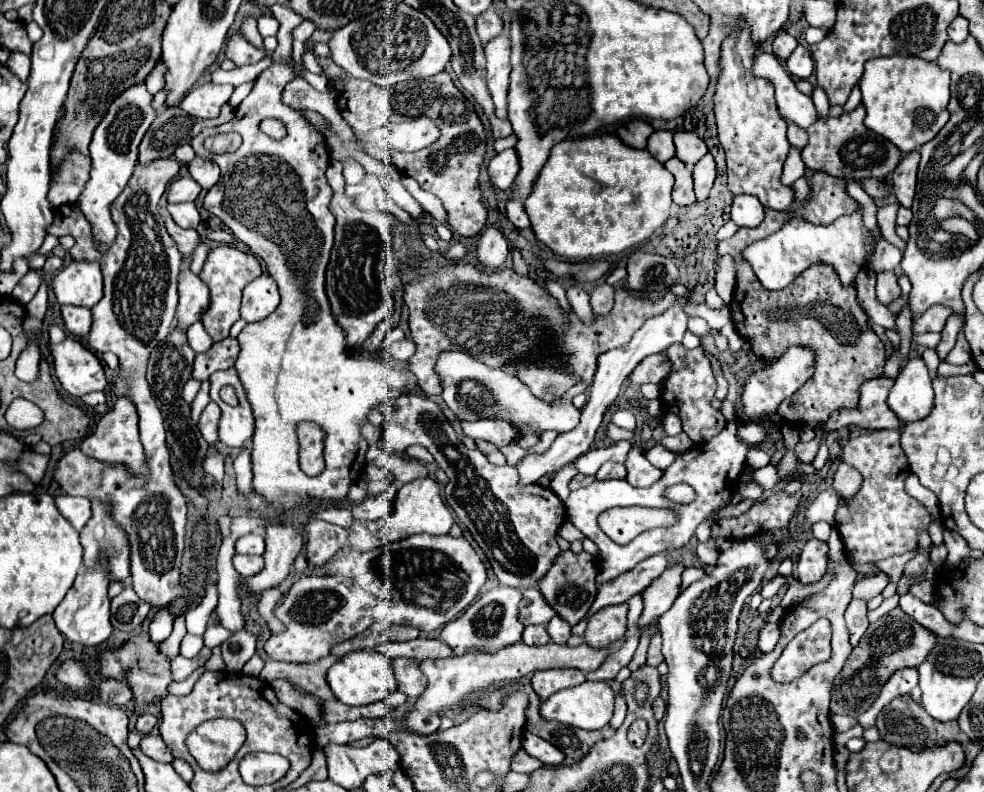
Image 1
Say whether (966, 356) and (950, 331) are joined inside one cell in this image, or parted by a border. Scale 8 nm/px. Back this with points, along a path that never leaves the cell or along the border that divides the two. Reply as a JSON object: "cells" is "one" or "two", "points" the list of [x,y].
{"cells":"two","points":[[945,361],[947,355],[950,353],[950,351],[954,348],[956,344],[959,330],[963,327]]}

